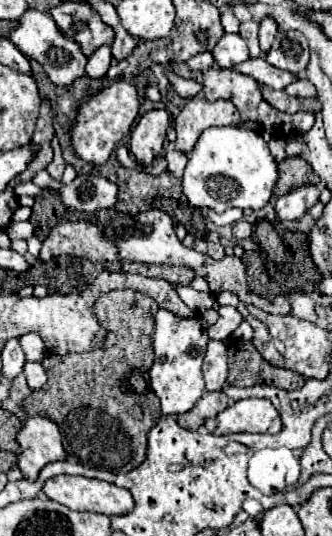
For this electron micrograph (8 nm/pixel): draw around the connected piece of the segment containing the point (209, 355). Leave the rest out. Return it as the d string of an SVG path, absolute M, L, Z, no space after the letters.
M218 340L208 342L208 352L204 356L202 374L206 380L206 390L222 390L228 374L226 364L226 346Z

